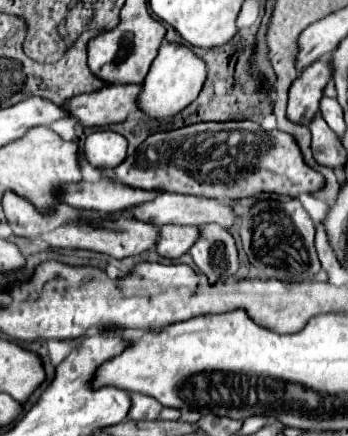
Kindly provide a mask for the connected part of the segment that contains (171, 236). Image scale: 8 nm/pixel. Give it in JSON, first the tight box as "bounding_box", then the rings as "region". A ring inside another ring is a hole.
{"bounding_box":[157,226,199,260],"region":[[[163,226],[157,242],[157,252],[163,258],[173,260],[189,252],[195,240],[199,240],[199,228],[195,226]]]}

